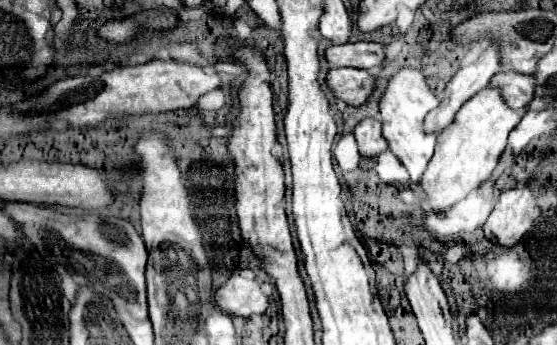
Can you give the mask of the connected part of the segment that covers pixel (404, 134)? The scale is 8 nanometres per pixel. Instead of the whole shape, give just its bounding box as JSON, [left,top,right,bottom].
[379,67,439,183]

